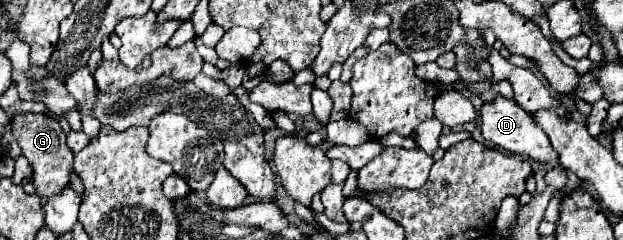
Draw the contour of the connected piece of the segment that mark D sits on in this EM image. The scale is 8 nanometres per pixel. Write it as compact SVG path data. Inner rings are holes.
M497 96L493 102L485 102L483 108L479 110L479 114L481 114L481 132L483 132L483 138L487 142L491 142L493 146L503 148L503 150L513 152L513 154L519 154L519 156L525 156L525 158L529 158L533 162L539 162L547 170L559 166L557 152L549 146L547 134L535 124L533 116L525 114L513 100Z

